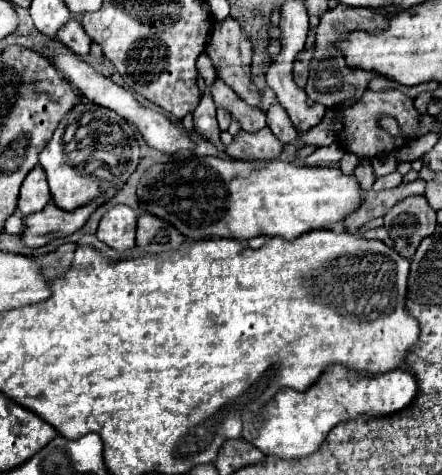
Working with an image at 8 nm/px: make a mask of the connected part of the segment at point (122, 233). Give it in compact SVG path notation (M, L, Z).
M115 205L103 215L97 229L97 239L117 251L133 249L135 229L137 229L137 213L127 205Z

